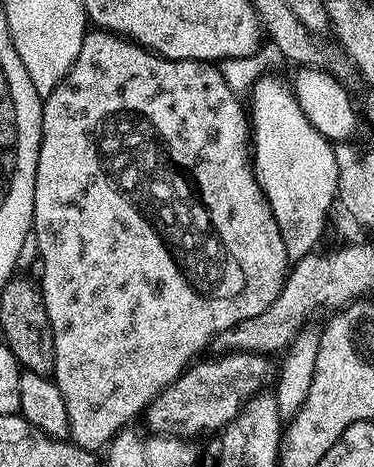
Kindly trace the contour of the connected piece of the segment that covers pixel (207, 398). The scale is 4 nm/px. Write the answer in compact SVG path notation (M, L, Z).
M239 351L211 358L215 359L208 363L192 362L147 406L145 418L151 430L148 432L159 437L191 437L187 435L222 429L237 417L243 406L241 397L249 399L264 386L268 356Z

